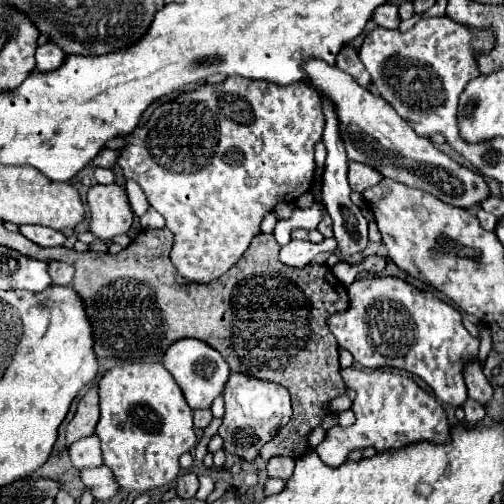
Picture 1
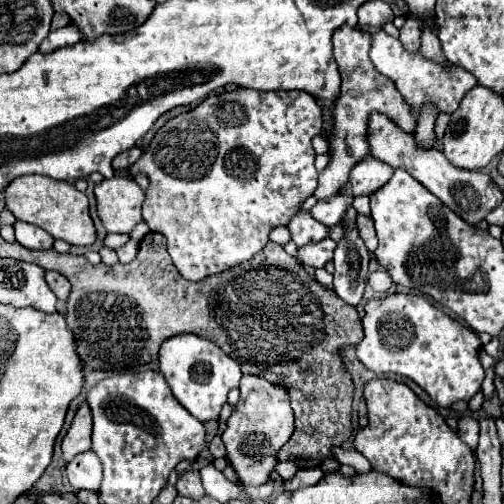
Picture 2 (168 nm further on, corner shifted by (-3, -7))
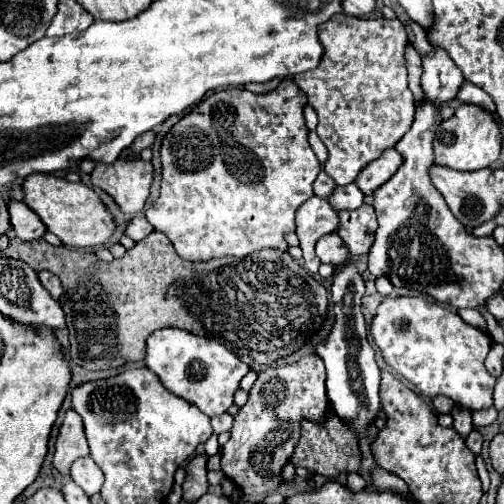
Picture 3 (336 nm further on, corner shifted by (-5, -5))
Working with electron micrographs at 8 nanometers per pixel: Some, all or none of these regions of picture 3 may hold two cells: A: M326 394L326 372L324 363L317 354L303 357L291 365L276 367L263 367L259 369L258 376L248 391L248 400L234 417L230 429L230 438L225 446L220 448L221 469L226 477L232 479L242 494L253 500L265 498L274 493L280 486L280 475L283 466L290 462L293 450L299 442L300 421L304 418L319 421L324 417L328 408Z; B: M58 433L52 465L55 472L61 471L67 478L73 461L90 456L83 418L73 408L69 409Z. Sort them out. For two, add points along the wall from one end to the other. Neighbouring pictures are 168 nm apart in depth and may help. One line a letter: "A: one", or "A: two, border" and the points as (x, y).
A: one
B: one

